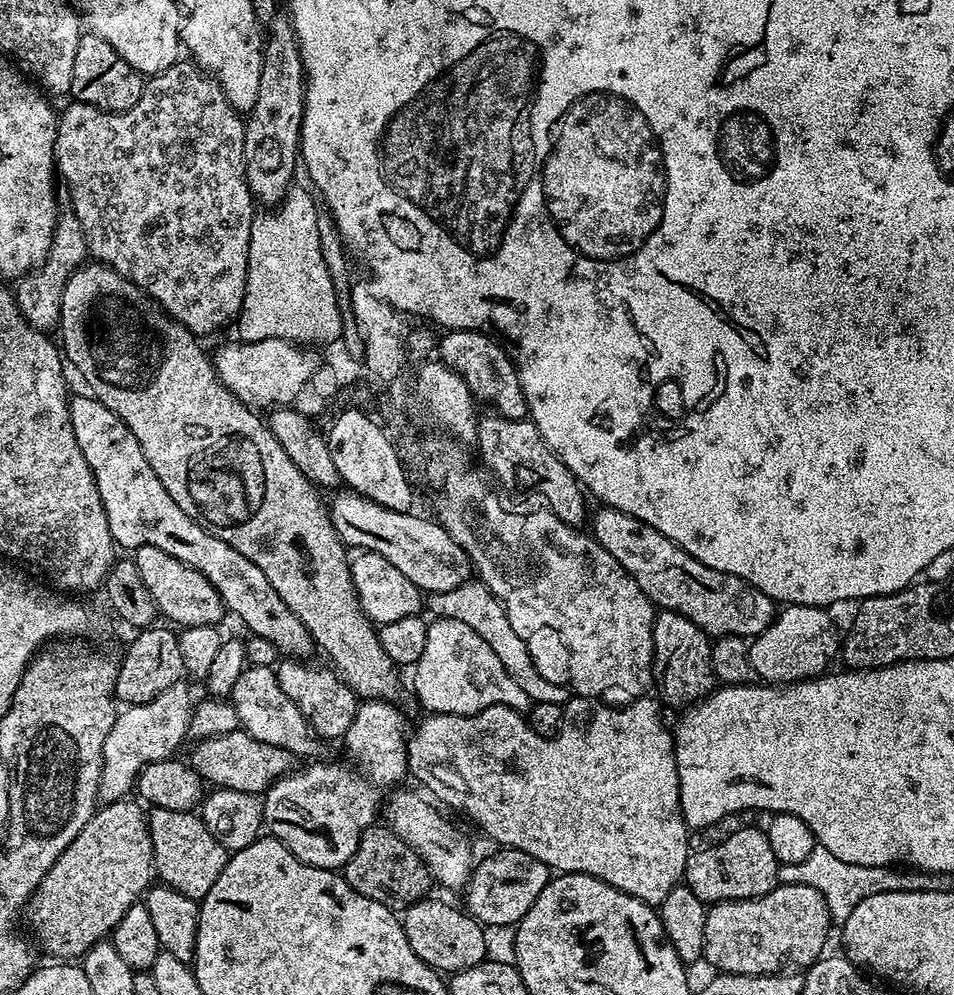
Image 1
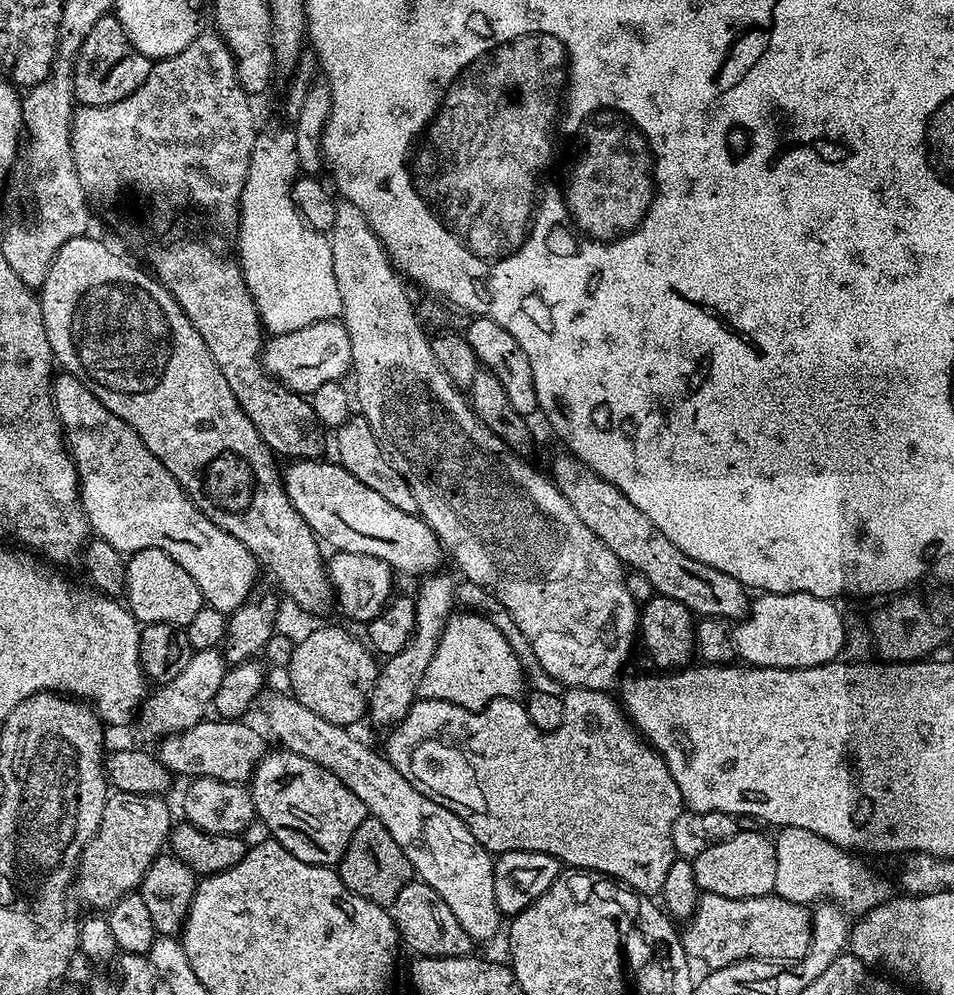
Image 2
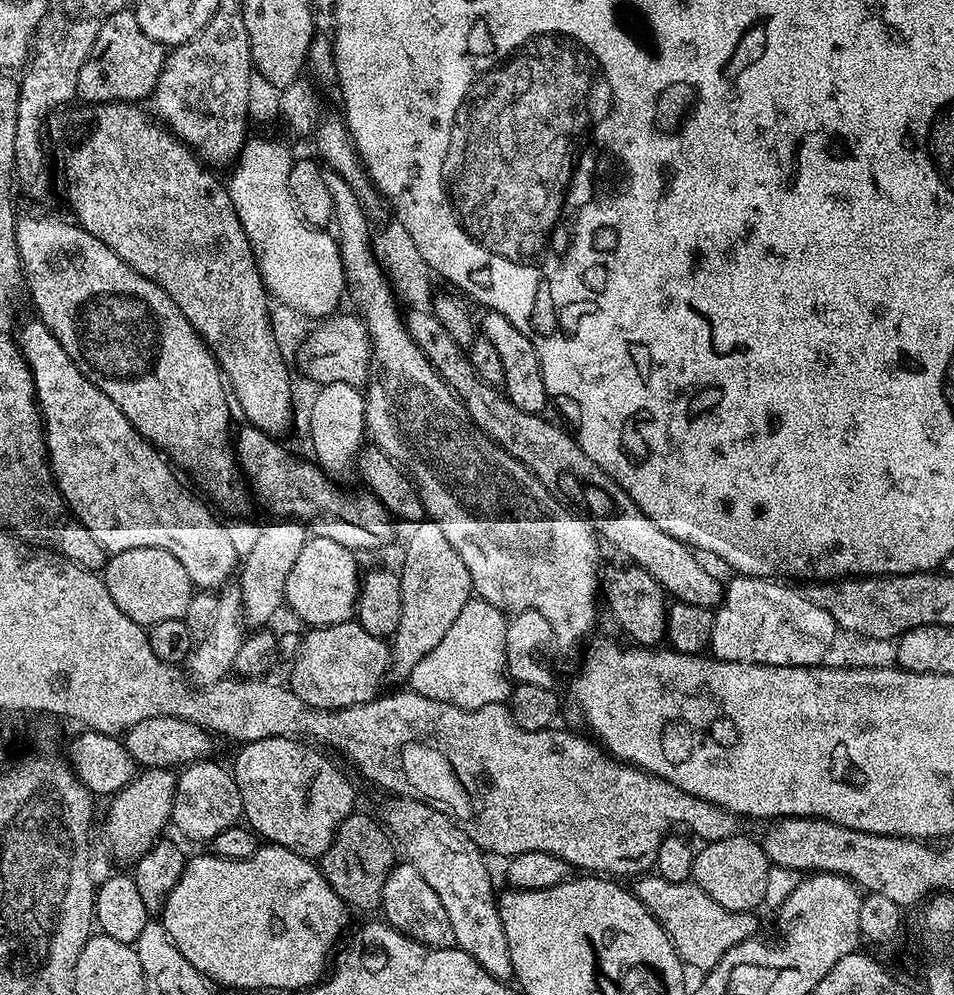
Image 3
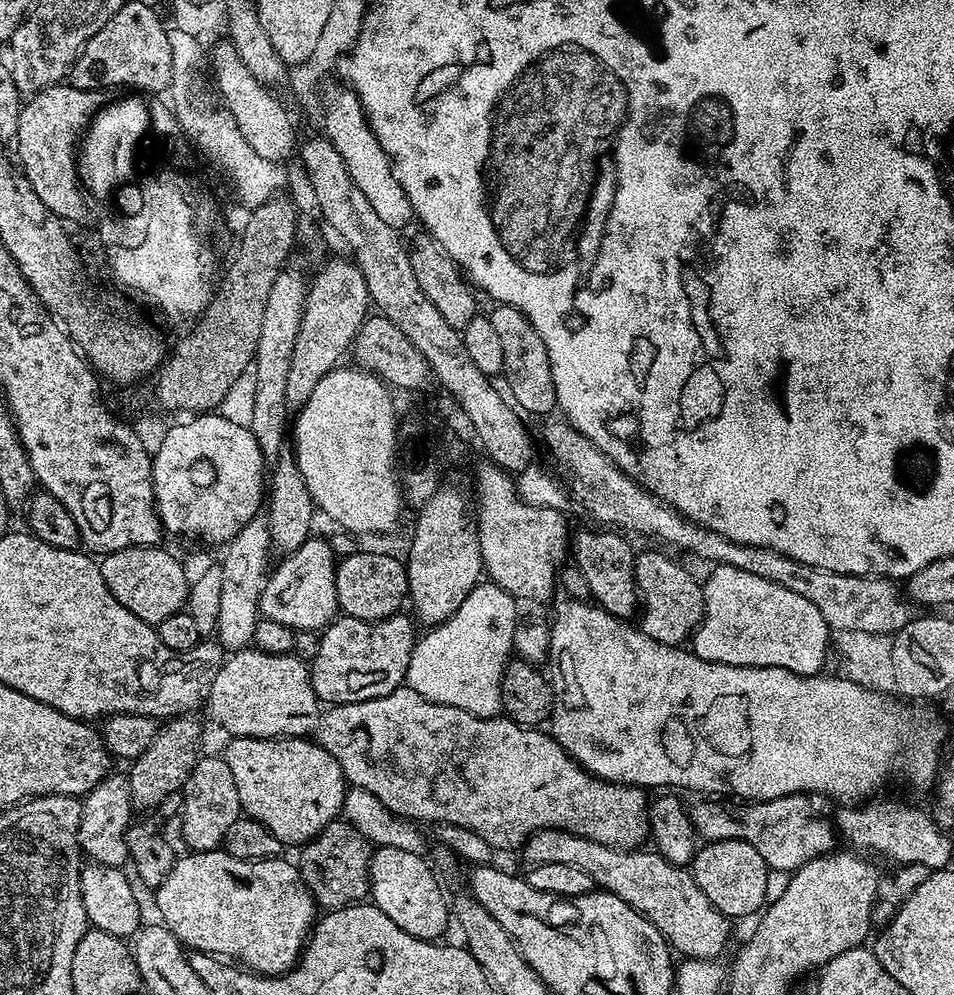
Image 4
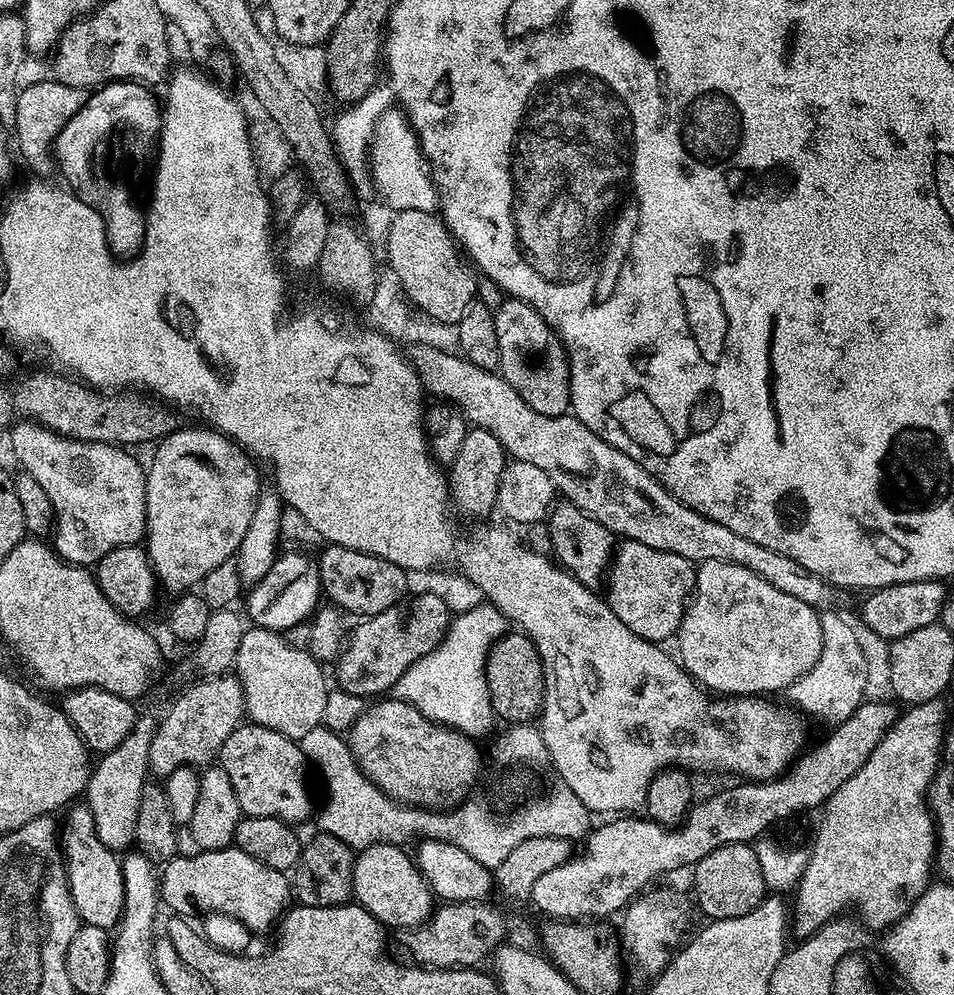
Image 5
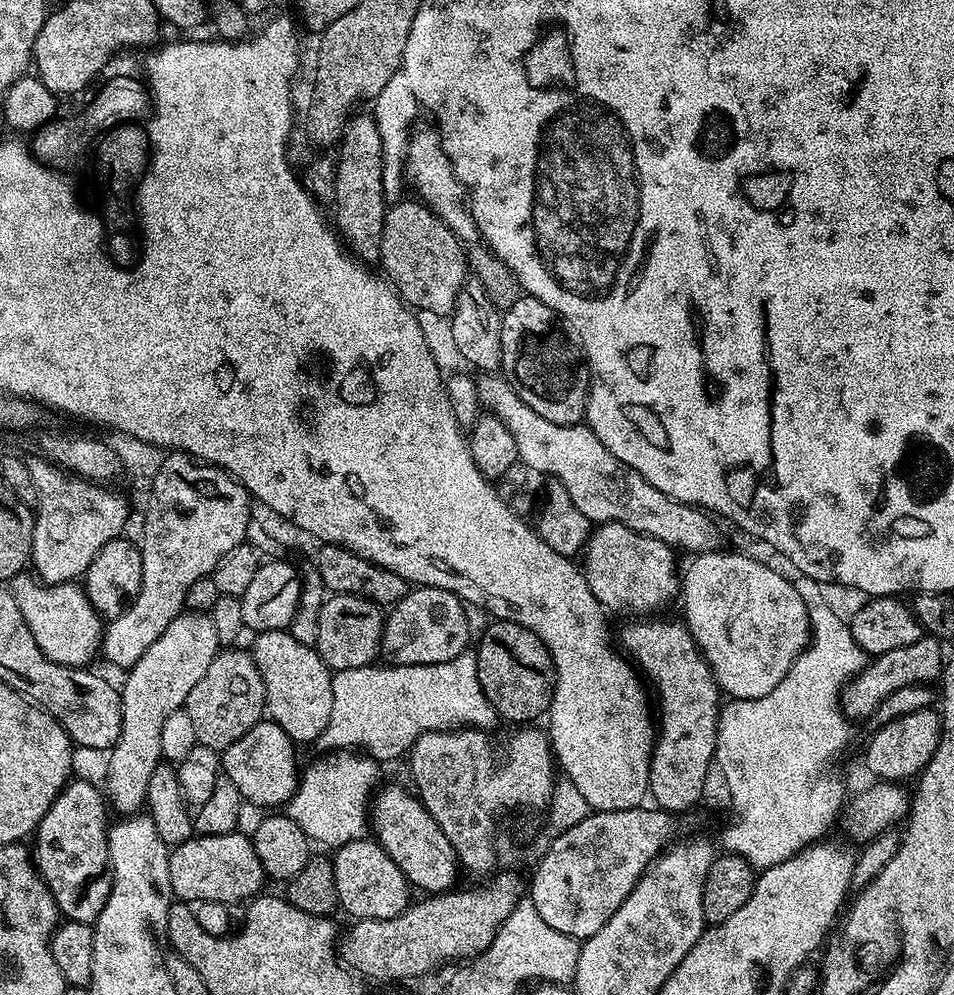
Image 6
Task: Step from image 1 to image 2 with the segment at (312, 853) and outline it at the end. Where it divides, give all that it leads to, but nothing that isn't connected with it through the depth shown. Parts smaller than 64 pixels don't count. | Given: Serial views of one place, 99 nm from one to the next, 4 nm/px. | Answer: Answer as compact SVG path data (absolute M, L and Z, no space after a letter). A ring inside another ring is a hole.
M428 574L419 581L420 589L414 592L416 602L416 621L414 634L410 642L398 654L387 657L379 665L376 681L368 695L367 719L376 724L394 726L406 718L410 706L418 699L418 685L422 682L422 674L426 674L426 666L430 666L430 658L434 656L438 642L444 633L444 621L454 612L456 584L448 576ZM269 751L260 759L260 765L250 781L259 823L264 823L268 827L267 835L290 850L294 858L302 858L302 862L307 864L339 865L340 859L346 854L346 846L350 846L350 838L354 838L354 830L358 830L358 826L368 819L368 807L362 798L358 798L358 794L346 790L346 786L342 786L342 782L338 782L330 770L322 770L322 766L310 762L310 758L302 758L293 752L275 751Z

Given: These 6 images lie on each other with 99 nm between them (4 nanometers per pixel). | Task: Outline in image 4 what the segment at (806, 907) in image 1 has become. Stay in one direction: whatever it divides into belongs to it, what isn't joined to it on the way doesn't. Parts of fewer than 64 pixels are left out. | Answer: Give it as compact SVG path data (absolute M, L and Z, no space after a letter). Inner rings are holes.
M544 828L528 837L522 845L525 865L562 862L574 866L592 880L597 889L613 892L622 902L638 910L659 930L681 957L690 960L716 960L728 944L733 921L714 907L702 894L698 882L687 867L666 862L655 850L621 850L585 836Z

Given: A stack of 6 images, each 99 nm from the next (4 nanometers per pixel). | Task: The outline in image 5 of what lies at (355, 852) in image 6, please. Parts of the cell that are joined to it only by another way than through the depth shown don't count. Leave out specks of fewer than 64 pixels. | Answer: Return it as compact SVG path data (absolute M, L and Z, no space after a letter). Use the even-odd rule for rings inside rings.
M375 844L369 848L361 848L355 853L356 861L352 871L352 894L355 903L361 904L385 929L404 928L411 930L426 923L434 911L434 897L432 888L421 874L411 855L404 853L405 849L398 844Z

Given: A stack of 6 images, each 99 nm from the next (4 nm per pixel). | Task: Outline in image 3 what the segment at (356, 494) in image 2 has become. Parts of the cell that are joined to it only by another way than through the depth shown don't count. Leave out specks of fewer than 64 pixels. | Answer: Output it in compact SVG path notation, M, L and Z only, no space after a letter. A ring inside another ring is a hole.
M244 426L234 436L234 451L247 483L255 499L257 496L273 512L273 517L303 521L315 535L334 538L334 542L353 550L365 548L372 552L391 542L393 517L375 496L343 492L319 464L291 456L280 443L279 439L251 426Z

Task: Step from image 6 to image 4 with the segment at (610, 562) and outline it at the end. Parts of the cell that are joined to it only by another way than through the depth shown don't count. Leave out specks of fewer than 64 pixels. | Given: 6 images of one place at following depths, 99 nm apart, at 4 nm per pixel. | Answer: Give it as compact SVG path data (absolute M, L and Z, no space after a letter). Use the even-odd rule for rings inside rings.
M641 551L636 557L636 587L642 605L638 627L650 638L654 638L654 642L680 646L702 622L704 590L699 579L696 581L678 561L667 556L667 551L664 552Z

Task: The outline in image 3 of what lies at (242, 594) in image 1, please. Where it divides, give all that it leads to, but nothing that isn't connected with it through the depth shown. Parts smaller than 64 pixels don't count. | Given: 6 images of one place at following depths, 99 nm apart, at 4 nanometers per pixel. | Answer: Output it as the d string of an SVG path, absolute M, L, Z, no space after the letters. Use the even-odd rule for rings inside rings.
M32 318L32 320L26 321L25 324L23 321L22 327L18 332L18 343L20 346L20 353L24 355L24 360L28 363L28 369L32 371L32 381L36 387L36 402L40 406L40 414L44 421L44 441L48 447L48 463L52 466L52 477L54 477L56 484L60 488L60 494L64 498L67 511L69 513L72 511L71 515L79 520L81 524L84 524L86 530L90 530L90 534L94 534L94 538L98 538L98 542L104 547L105 553L111 554L114 552L121 552L122 550L134 550L135 548L170 550L170 554L174 554L174 558L178 558L178 562L182 562L182 566L186 566L186 574L190 574L192 583L197 589L223 589L225 585L231 581L228 579L230 579L231 576L233 579L233 577L237 575L238 552L236 556L236 544L232 541L232 536L228 533L227 526L219 524L219 522L212 517L213 509L209 507L207 503L204 503L205 505L199 504L199 502L176 481L176 476L172 473L173 465L161 455L155 444L151 444L149 440L144 439L142 433L128 421L126 414L122 414L122 410L118 410L118 406L114 402L110 402L110 398L106 398L106 394L102 394L102 390L98 390L94 386L94 382L90 382L86 378L86 374L82 374L82 370L78 370L78 366L74 366L74 362L68 357L66 350L62 350L62 342L58 342L58 338L54 334L50 334L50 330L41 320Z

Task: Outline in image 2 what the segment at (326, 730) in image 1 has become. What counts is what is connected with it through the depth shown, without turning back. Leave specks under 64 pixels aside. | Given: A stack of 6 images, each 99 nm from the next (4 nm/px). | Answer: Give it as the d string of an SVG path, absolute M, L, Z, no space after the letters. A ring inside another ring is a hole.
M316 628L295 645L286 669L291 695L306 710L314 710L318 718L326 718L326 722L353 726L365 719L378 660L371 647L361 637L360 640L344 628Z

